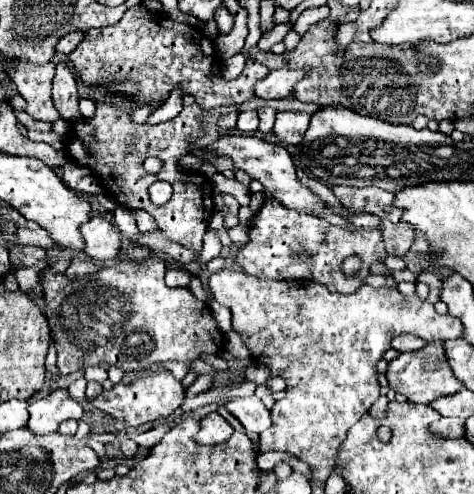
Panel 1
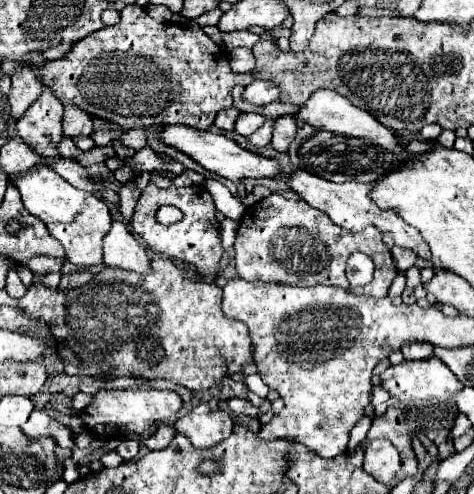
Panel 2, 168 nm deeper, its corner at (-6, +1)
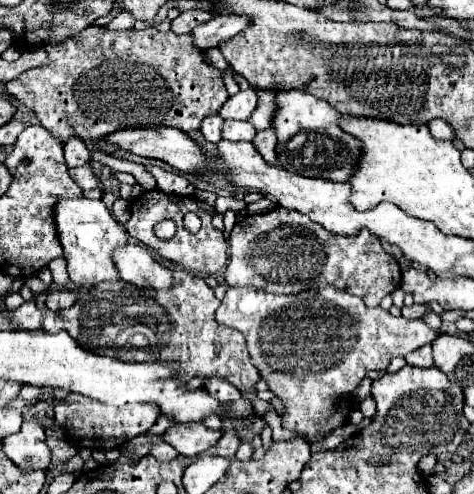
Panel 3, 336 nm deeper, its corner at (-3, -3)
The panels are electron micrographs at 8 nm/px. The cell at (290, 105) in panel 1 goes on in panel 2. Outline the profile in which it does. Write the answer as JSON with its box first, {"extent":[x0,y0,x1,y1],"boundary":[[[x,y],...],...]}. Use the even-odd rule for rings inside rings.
{"extent":[252,101,300,119],"boundary":[[[274,101],[270,105],[264,105],[264,107],[254,107],[252,111],[264,115],[266,119],[278,119],[282,115],[294,115],[300,107],[298,105],[292,105],[292,103],[282,103],[282,101]]]}

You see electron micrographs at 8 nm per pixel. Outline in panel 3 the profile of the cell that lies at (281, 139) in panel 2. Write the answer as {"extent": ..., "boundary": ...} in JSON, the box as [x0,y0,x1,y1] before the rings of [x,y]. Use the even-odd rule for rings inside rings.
{"extent":[253,127,277,163],"boundary":[[[273,127],[259,131],[259,133],[255,135],[255,139],[253,139],[253,145],[257,147],[257,151],[263,155],[263,159],[265,159],[267,163],[275,163],[275,161],[277,161],[277,153],[275,153],[277,135],[275,135]]]}

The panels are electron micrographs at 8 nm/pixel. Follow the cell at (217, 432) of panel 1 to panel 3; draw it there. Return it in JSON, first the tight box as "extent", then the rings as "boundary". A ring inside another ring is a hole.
{"extent":[163,423,221,457],"boundary":[[[201,423],[193,425],[173,425],[163,433],[163,439],[173,445],[185,457],[197,457],[221,439],[221,431],[207,429]]]}

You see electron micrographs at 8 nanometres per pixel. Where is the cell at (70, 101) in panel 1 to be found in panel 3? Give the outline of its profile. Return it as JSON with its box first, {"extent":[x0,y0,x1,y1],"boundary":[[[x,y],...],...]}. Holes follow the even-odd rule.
{"extent":[65,135,91,167],"boundary":[[[77,135],[73,139],[69,139],[69,143],[65,143],[65,161],[69,167],[79,167],[79,165],[85,165],[91,161],[85,141],[77,139]]]}

